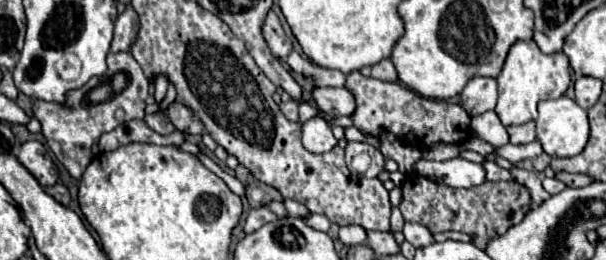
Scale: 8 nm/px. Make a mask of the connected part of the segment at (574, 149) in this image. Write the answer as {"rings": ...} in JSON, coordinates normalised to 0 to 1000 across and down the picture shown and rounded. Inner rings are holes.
{"rings":[[[936,369],[889,392],[886,538],[913,608],[939,608],[962,585],[972,531],[969,431]]]}

